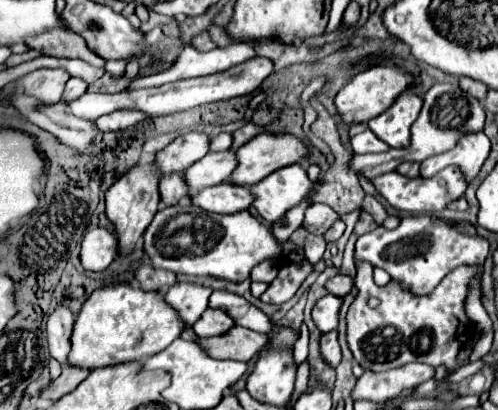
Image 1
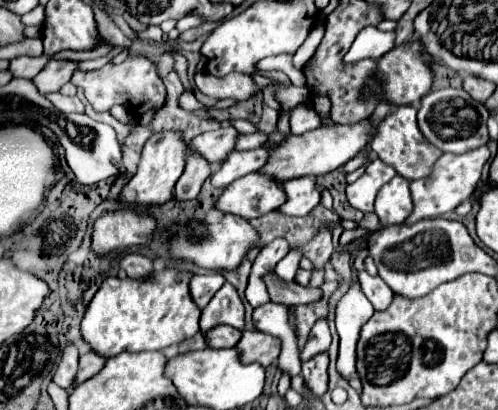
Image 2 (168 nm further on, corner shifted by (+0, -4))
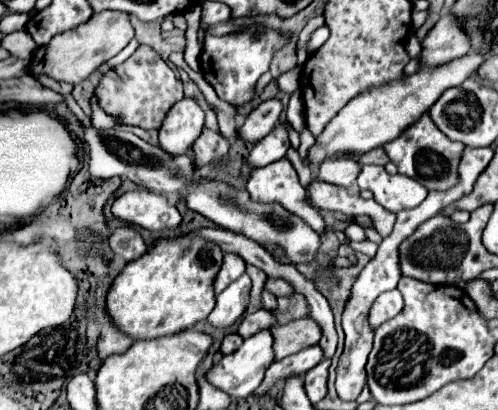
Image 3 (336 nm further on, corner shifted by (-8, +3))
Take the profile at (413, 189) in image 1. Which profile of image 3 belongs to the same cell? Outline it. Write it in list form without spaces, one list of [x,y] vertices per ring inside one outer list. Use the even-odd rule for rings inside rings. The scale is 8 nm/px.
[[[362,166],[356,184],[372,190],[374,200],[394,214],[422,204],[422,184],[402,174],[390,176],[384,166]]]

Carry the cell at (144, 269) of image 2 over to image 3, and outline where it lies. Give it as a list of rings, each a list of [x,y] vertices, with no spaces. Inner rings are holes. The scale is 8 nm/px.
[[[118,228],[110,236],[110,248],[114,254],[122,256],[126,262],[132,262],[132,260],[136,260],[148,252],[144,238],[132,228]]]

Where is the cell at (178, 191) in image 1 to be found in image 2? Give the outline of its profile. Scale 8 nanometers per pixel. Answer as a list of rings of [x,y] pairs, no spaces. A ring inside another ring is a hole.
[[[192,151],[188,157],[188,163],[186,163],[186,169],[176,183],[174,197],[176,199],[194,199],[200,193],[206,177],[210,177],[210,175],[212,175],[212,165],[202,155]]]

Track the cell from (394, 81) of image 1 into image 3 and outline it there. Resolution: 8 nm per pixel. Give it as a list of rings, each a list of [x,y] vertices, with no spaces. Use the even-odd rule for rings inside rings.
[[[446,14],[422,40],[422,52],[418,54],[418,60],[420,66],[436,68],[466,56],[468,50],[468,38],[460,30],[460,24],[456,24],[456,20],[452,20],[452,16]]]

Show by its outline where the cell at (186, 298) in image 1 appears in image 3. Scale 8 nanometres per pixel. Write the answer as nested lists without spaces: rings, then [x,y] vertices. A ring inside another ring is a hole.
[[[226,254],[224,262],[220,266],[220,272],[214,280],[214,294],[220,294],[230,282],[238,280],[246,270],[246,262],[238,254]]]

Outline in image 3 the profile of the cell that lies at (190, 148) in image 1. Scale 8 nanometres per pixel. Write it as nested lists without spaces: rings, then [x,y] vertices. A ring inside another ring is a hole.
[[[266,100],[262,102],[256,110],[252,110],[246,118],[246,122],[242,126],[238,126],[238,140],[244,140],[244,142],[258,142],[262,140],[268,132],[272,132],[272,128],[276,126],[276,120],[282,112],[282,104],[280,100]]]

